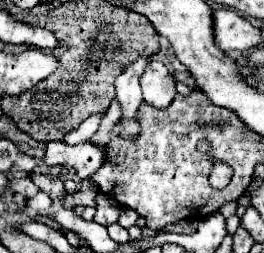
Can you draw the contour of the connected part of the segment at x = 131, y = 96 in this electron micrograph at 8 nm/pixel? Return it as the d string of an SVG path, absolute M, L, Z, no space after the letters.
M143 58L141 60L135 60L131 66L127 66L115 80L115 90L117 90L117 100L123 104L125 108L125 136L131 138L139 132L133 116L139 108L139 104L143 102L143 96L141 96L141 86L139 86L139 78L143 74L143 70L147 68L149 64L149 58Z

